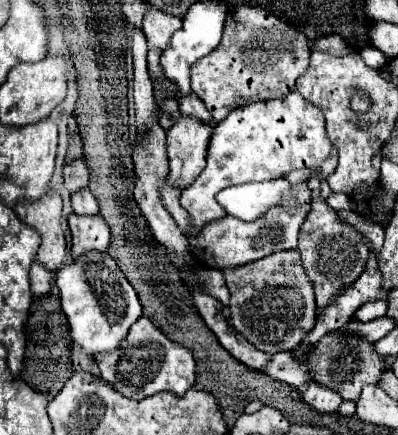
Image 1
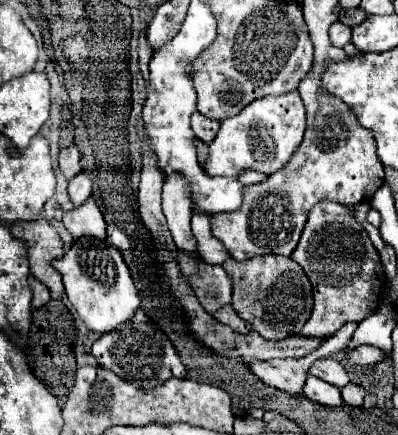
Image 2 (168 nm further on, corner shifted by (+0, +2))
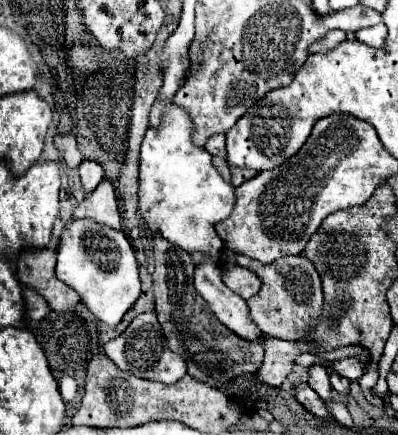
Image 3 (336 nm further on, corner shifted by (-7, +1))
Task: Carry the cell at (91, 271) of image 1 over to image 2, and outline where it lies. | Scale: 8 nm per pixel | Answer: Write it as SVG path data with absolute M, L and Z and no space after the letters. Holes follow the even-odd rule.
M80 236L74 240L72 248L64 252L62 258L56 258L52 266L62 274L66 296L72 306L78 310L84 324L94 332L110 332L116 326L124 324L132 318L136 308L140 306L140 296L134 288L130 270L116 246L106 244L106 240Z

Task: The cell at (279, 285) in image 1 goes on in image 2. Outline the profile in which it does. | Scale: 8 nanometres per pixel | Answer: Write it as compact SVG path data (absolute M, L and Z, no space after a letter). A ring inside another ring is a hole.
M256 256L244 262L228 258L224 262L224 270L228 270L228 274L234 278L234 310L242 320L250 322L262 338L282 340L294 336L296 330L300 330L306 324L306 316L310 316L312 312L312 284L292 258ZM250 288L254 288L254 292L250 292Z

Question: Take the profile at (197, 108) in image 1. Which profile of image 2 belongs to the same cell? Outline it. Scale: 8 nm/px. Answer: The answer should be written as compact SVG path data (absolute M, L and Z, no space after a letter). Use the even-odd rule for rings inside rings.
M200 112L192 114L192 130L204 144L210 144L214 140L214 136L218 134L218 128L220 128L220 122L212 122L210 118L200 116Z

